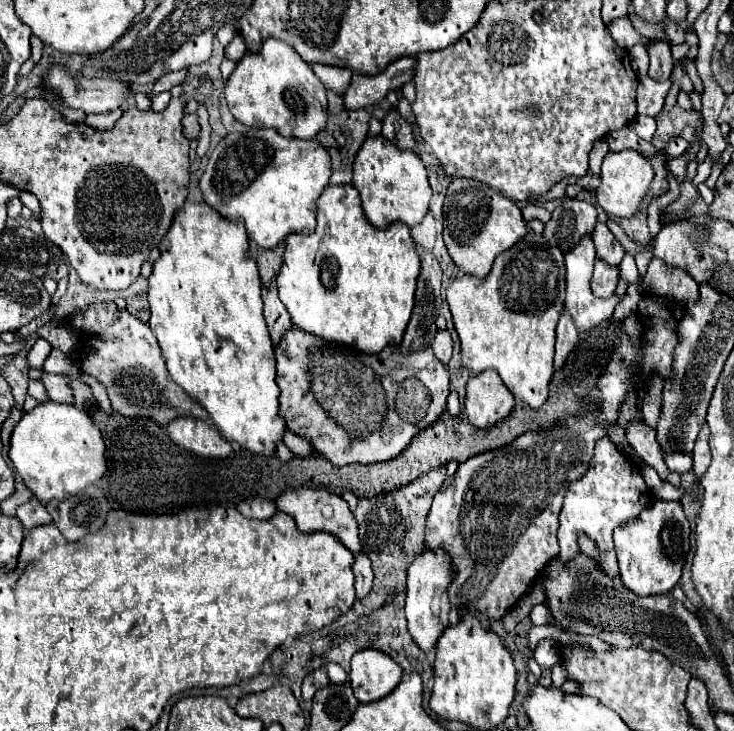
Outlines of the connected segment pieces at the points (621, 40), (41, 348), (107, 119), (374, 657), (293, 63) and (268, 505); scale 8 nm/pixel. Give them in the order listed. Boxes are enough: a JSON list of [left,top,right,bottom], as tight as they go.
[[606,17,648,49],[26,337,52,369],[86,109,122,131],[352,649,402,703],[226,37,328,139],[238,497,276,521]]

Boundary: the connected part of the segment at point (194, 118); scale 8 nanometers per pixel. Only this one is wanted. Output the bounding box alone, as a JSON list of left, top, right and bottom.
[182,113,200,139]

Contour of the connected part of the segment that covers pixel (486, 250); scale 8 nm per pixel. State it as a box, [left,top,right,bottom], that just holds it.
[444,179,526,277]

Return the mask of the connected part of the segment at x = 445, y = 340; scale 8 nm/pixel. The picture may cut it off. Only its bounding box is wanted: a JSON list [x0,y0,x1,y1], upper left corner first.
[432,331,452,365]

